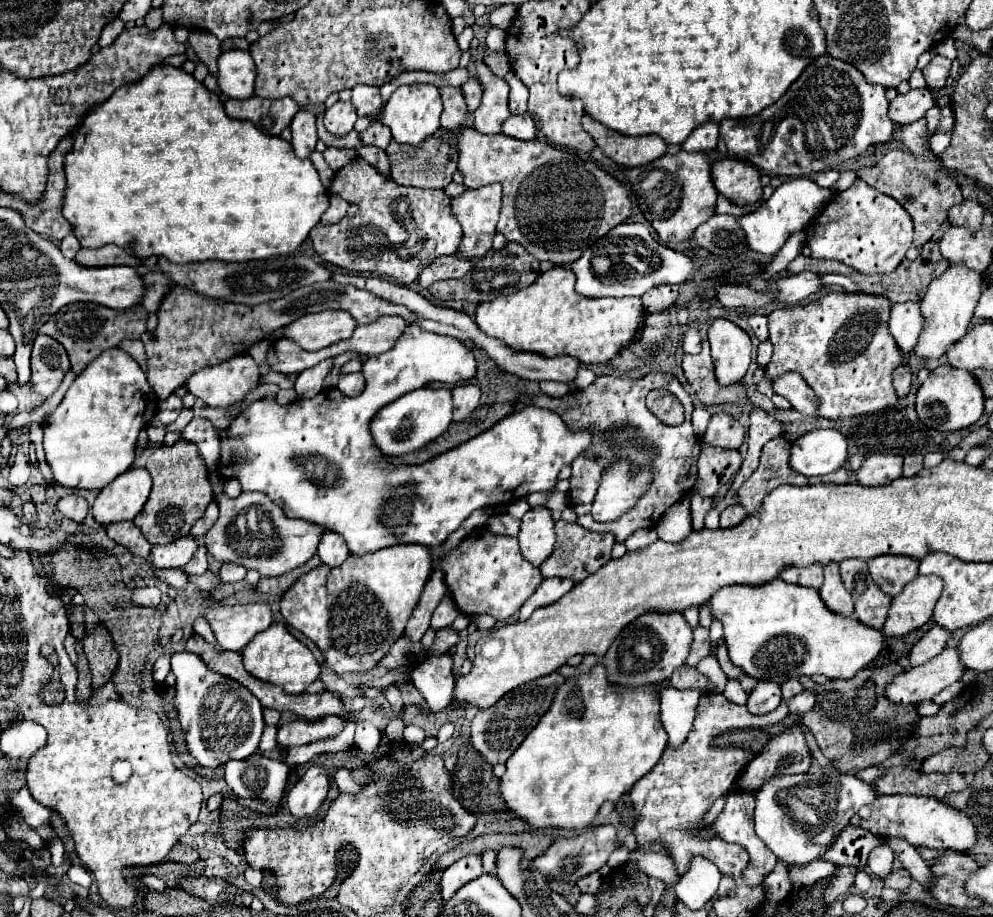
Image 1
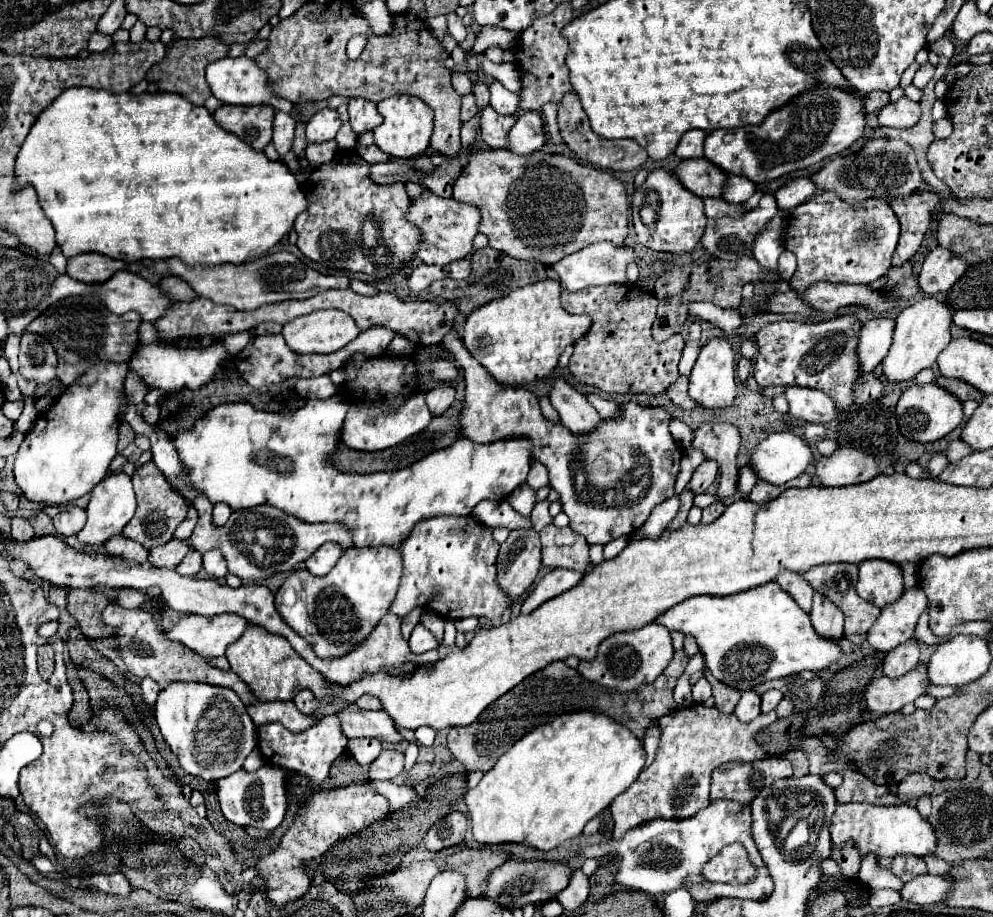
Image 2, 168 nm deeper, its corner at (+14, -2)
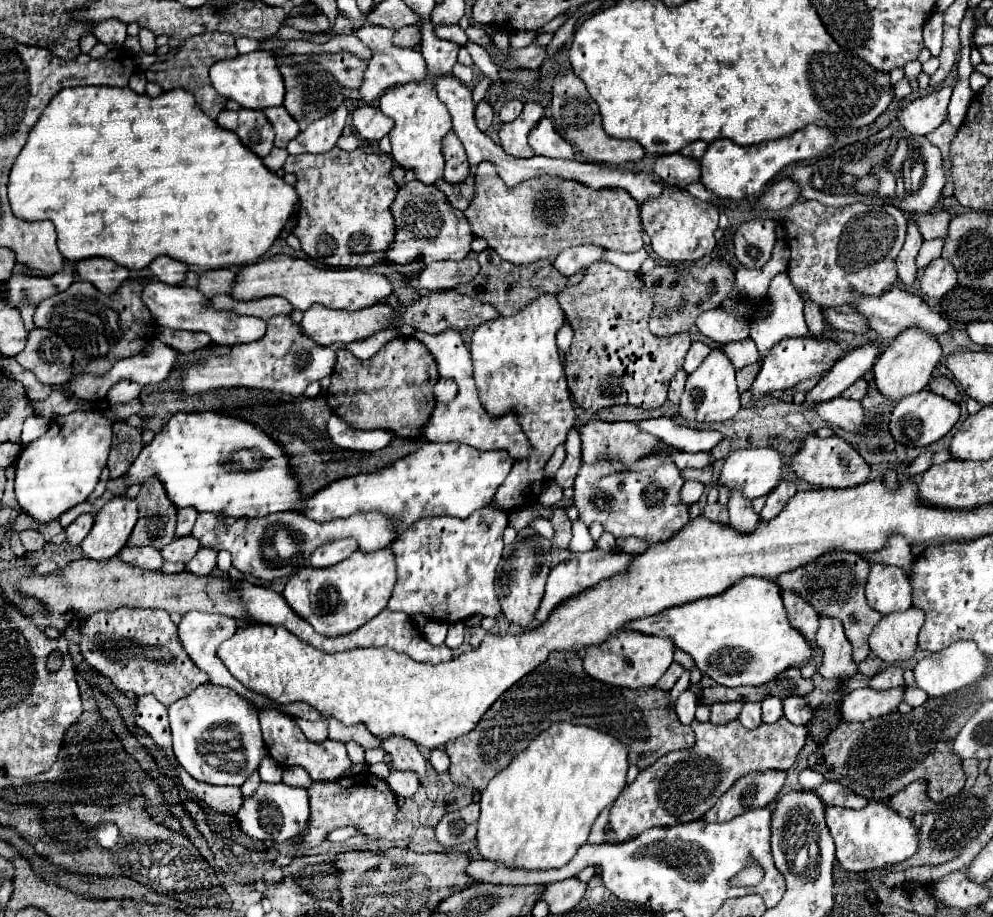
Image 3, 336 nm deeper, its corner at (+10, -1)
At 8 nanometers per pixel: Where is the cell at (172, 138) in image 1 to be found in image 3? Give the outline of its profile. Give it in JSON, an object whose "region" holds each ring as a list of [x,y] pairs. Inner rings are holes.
{"region":[[[76,86],[61,90],[39,116],[33,132],[29,132],[29,140],[13,168],[9,172],[9,202],[11,210],[21,220],[51,220],[55,224],[59,236],[59,250],[69,262],[79,262],[85,258],[109,258],[129,270],[143,270],[147,268],[157,256],[169,256],[173,260],[201,266],[205,270],[213,268],[229,268],[229,266],[249,266],[257,262],[269,246],[275,242],[279,232],[283,230],[285,222],[293,214],[293,206],[297,202],[297,192],[293,186],[285,184],[283,178],[277,178],[269,172],[257,154],[249,152],[241,140],[217,126],[201,108],[197,106],[195,98],[187,90],[169,90],[157,98],[149,98],[147,94],[137,94],[131,88],[109,88],[109,86]]]}

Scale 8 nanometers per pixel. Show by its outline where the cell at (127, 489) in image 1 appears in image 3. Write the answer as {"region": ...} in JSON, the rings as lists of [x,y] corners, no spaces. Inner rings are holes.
{"region":[[[123,496],[107,502],[95,516],[93,530],[83,540],[81,550],[85,558],[103,562],[121,552],[127,546],[127,538],[137,522],[137,504]]]}

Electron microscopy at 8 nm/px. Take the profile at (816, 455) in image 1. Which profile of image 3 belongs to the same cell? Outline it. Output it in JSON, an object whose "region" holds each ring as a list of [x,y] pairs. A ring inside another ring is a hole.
{"region":[[[769,446],[767,448],[747,448],[747,450],[731,452],[729,458],[725,460],[723,470],[721,470],[721,476],[717,480],[717,490],[707,494],[707,502],[717,502],[719,488],[721,486],[725,486],[729,490],[739,490],[739,494],[745,496],[747,500],[765,496],[765,494],[769,494],[779,484],[779,478],[781,478],[783,468],[785,468],[783,456],[777,450],[769,448]]]}

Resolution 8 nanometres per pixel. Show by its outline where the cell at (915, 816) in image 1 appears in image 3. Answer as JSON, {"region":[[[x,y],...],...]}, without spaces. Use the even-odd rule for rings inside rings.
{"region":[[[869,802],[865,808],[849,810],[849,808],[825,808],[825,824],[835,840],[835,856],[839,864],[849,872],[867,872],[867,870],[881,870],[903,860],[911,858],[917,852],[917,830],[911,820],[899,816],[887,804]]]}

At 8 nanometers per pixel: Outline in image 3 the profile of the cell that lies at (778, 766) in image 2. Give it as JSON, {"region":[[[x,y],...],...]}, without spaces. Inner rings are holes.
{"region":[[[755,772],[733,784],[733,788],[717,800],[717,804],[703,816],[705,822],[725,822],[753,808],[765,808],[775,802],[785,782],[785,772]]]}

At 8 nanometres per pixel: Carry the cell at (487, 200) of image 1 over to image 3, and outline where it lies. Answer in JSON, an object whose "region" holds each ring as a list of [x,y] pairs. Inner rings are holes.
{"region":[[[419,180],[405,182],[391,204],[395,220],[395,238],[385,254],[393,264],[423,262],[431,264],[437,260],[463,260],[471,252],[471,228],[465,214],[457,212],[447,196],[437,186],[427,186]]]}

